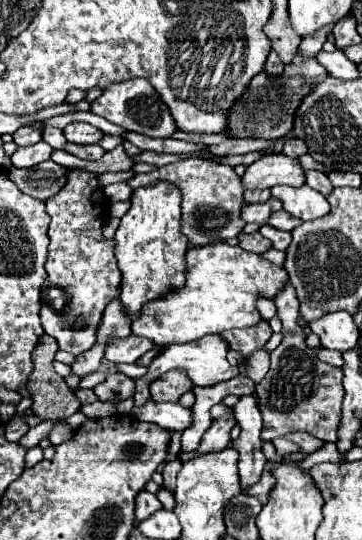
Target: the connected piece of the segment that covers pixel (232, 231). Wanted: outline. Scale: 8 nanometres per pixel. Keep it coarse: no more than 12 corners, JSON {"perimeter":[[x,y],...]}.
{"perimeter":[[186,159],[126,183],[182,191],[190,245],[238,237],[242,185],[232,167]]}

